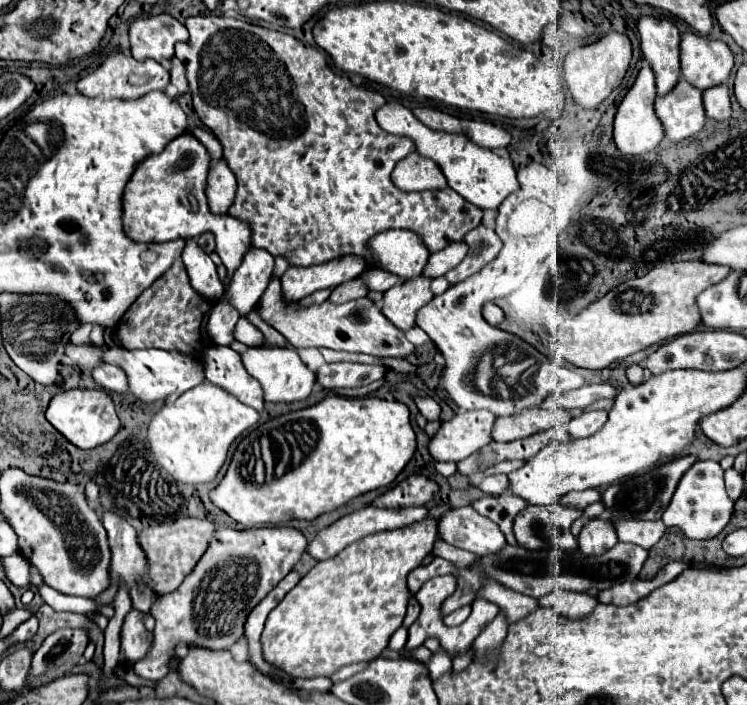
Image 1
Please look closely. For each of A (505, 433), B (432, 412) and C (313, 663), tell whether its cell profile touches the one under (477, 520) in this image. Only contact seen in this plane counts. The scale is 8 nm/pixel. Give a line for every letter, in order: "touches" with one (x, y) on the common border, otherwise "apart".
A: apart
B: apart
C: touches (436, 526)

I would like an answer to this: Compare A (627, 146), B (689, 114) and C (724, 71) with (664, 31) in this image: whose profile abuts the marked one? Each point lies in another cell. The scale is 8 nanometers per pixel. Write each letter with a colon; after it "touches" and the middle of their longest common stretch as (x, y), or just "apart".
A: touches (654, 76)
B: touches (669, 90)
C: touches (679, 56)

